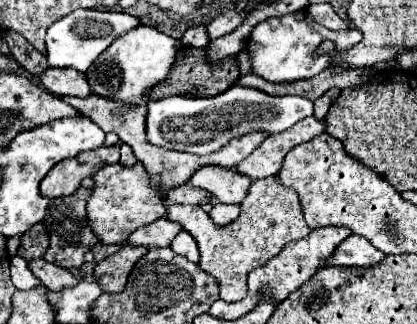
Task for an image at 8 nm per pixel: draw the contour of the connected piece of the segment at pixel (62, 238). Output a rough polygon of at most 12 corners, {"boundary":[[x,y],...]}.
{"boundary":[[90,189],[50,199],[48,263],[80,267],[100,241],[86,221]]}

